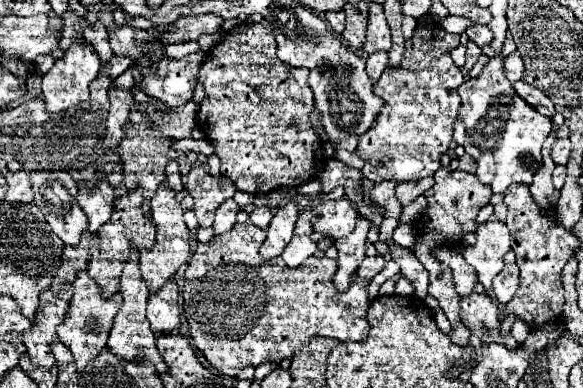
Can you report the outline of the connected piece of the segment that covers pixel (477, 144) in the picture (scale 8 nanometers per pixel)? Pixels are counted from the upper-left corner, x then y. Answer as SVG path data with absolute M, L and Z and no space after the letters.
M492 57L476 79L466 79L458 87L462 99L458 117L466 125L466 153L478 165L478 179L492 187L494 193L504 193L512 183L530 185L536 171L542 167L542 143L552 129L552 121L520 99L512 83L504 75L502 59Z

